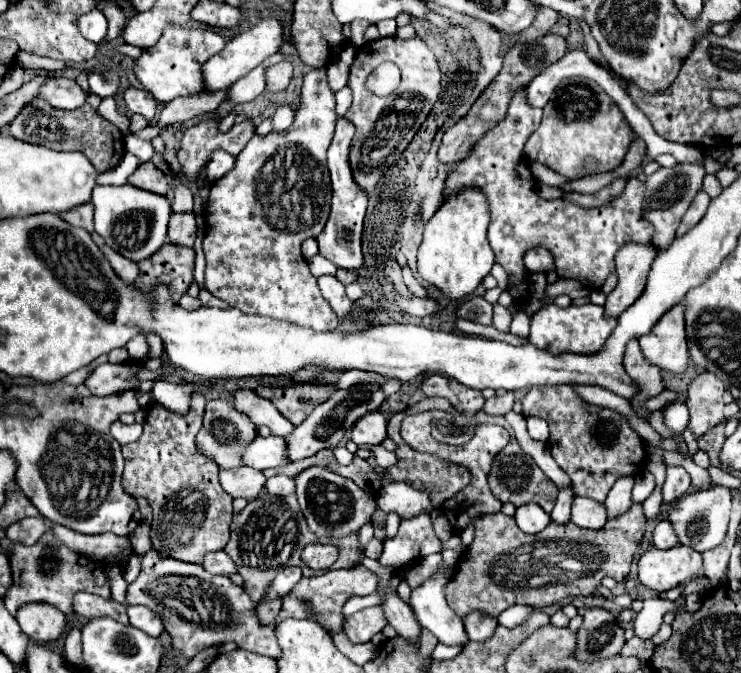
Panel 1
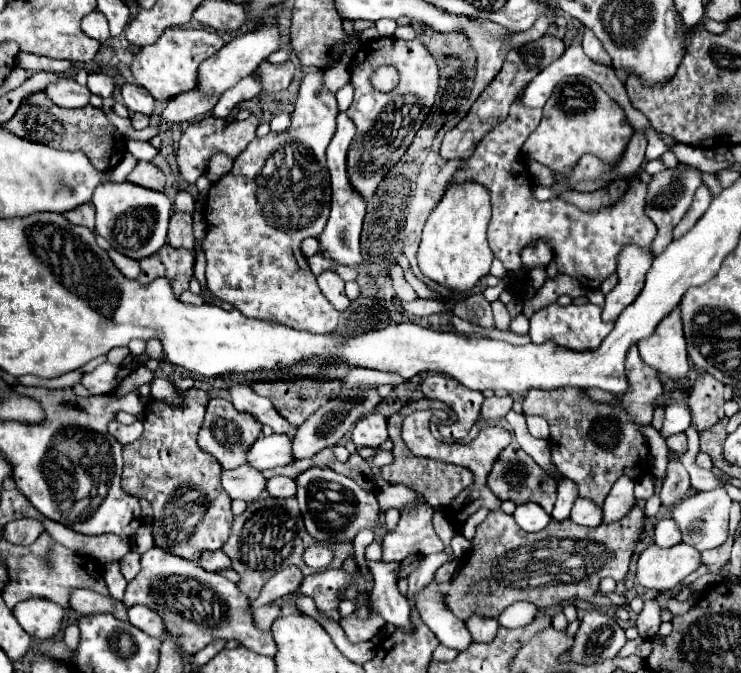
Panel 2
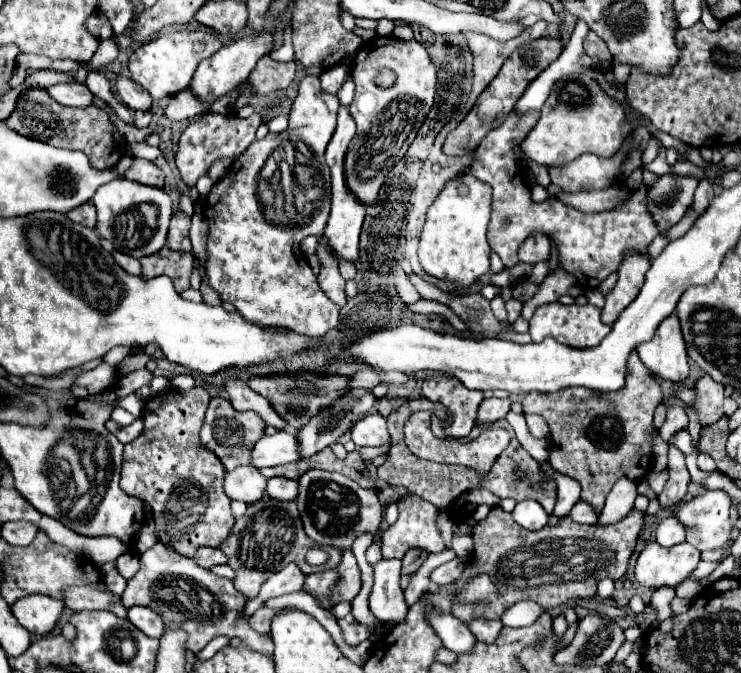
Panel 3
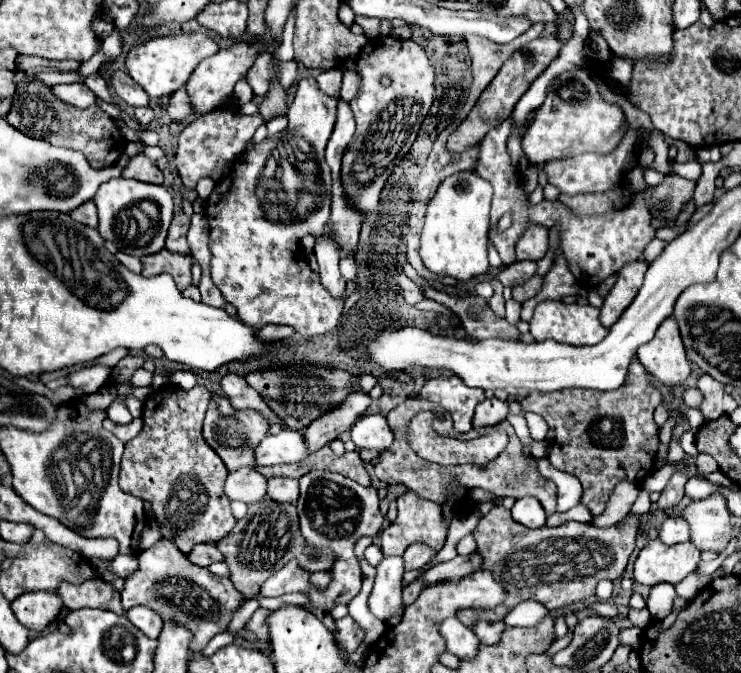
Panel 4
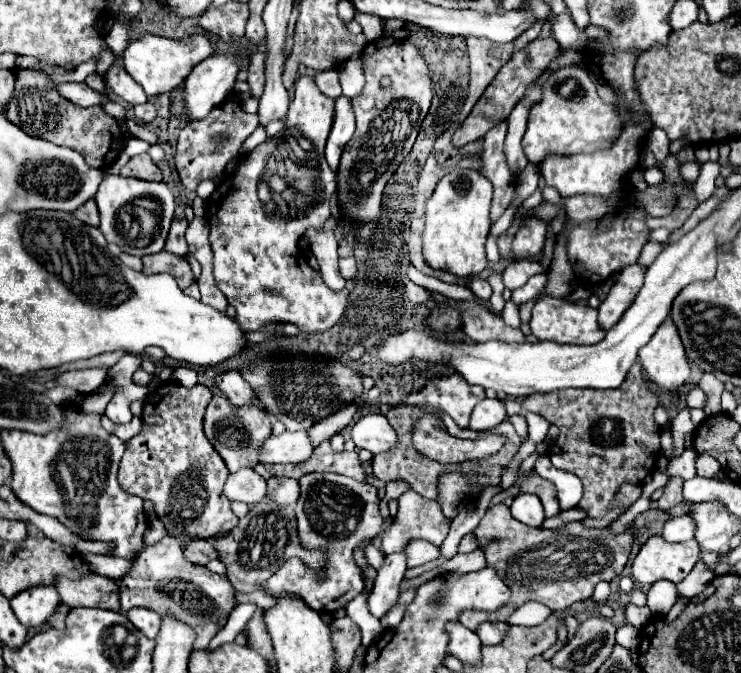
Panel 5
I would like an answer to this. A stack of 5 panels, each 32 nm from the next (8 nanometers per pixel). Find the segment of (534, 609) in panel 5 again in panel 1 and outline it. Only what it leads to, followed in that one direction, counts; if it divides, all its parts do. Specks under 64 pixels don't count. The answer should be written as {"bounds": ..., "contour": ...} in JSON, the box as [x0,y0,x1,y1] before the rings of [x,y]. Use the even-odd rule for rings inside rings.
{"bounds":[498,604,534,628],"contour":[[[514,604],[510,608],[506,608],[500,616],[498,616],[498,624],[500,626],[508,626],[508,628],[514,628],[518,624],[524,624],[528,618],[530,618],[530,612],[534,608],[528,606],[528,604]]]}

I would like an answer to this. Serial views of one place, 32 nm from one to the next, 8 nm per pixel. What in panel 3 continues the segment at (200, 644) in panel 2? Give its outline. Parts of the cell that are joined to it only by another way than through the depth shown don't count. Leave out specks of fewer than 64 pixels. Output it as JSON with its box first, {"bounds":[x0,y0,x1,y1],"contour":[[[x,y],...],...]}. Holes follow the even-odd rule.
{"bounds":[122,544,272,654],"contour":[[[154,544],[150,550],[140,554],[140,570],[134,578],[128,580],[126,590],[122,594],[122,604],[126,608],[132,606],[148,606],[154,612],[158,612],[166,626],[170,628],[182,628],[188,632],[186,648],[198,654],[214,636],[238,636],[242,642],[246,642],[252,650],[260,654],[272,654],[272,640],[270,636],[260,636],[254,632],[246,620],[236,622],[242,608],[244,608],[246,596],[242,596],[232,580],[220,578],[212,574],[210,570],[200,568],[194,564],[194,560],[188,560],[180,556],[172,546],[168,544]]]}

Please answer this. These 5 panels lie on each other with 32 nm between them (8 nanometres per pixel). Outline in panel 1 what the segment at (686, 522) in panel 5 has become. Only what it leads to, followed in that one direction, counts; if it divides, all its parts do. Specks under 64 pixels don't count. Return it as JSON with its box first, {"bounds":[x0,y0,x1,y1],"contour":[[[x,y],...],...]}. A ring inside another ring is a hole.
{"bounds":[652,520,678,548],"contour":[[[660,520],[656,530],[654,530],[654,538],[652,538],[656,548],[672,548],[678,544],[678,536],[674,532],[674,526],[670,520]]]}

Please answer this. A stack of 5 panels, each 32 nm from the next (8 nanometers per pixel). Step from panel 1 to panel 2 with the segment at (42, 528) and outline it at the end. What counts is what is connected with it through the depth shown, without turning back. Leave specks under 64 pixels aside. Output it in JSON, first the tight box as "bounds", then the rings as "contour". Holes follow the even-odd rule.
{"bounds":[2,520,42,546],"contour":[[[14,520],[4,526],[2,534],[10,544],[28,546],[38,538],[40,532],[42,532],[40,520]]]}

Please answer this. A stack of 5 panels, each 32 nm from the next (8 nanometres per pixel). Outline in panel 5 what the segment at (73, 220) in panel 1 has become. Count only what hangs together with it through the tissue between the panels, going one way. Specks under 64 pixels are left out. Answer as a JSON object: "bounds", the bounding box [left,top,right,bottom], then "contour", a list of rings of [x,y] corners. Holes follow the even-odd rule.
{"bounds":[74,200,100,226],"contour":[[[88,200],[86,204],[82,204],[82,206],[74,212],[74,216],[76,216],[78,220],[84,220],[86,224],[98,226],[100,216],[98,216],[98,206],[96,206],[96,200]]]}

